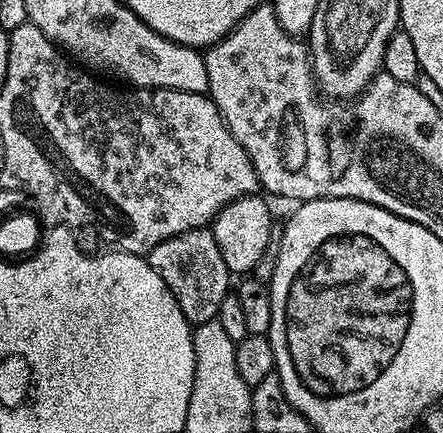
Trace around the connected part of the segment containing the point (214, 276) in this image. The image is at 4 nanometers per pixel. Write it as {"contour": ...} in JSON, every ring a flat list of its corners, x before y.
{"contour":[[209,227,188,230,160,242,148,253,148,259,152,270,164,278,164,286,168,286,176,302,180,302,180,310,184,310,184,318,188,318,190,325,218,319,224,298,232,292,232,273,224,266,220,246,216,246,216,238]]}

